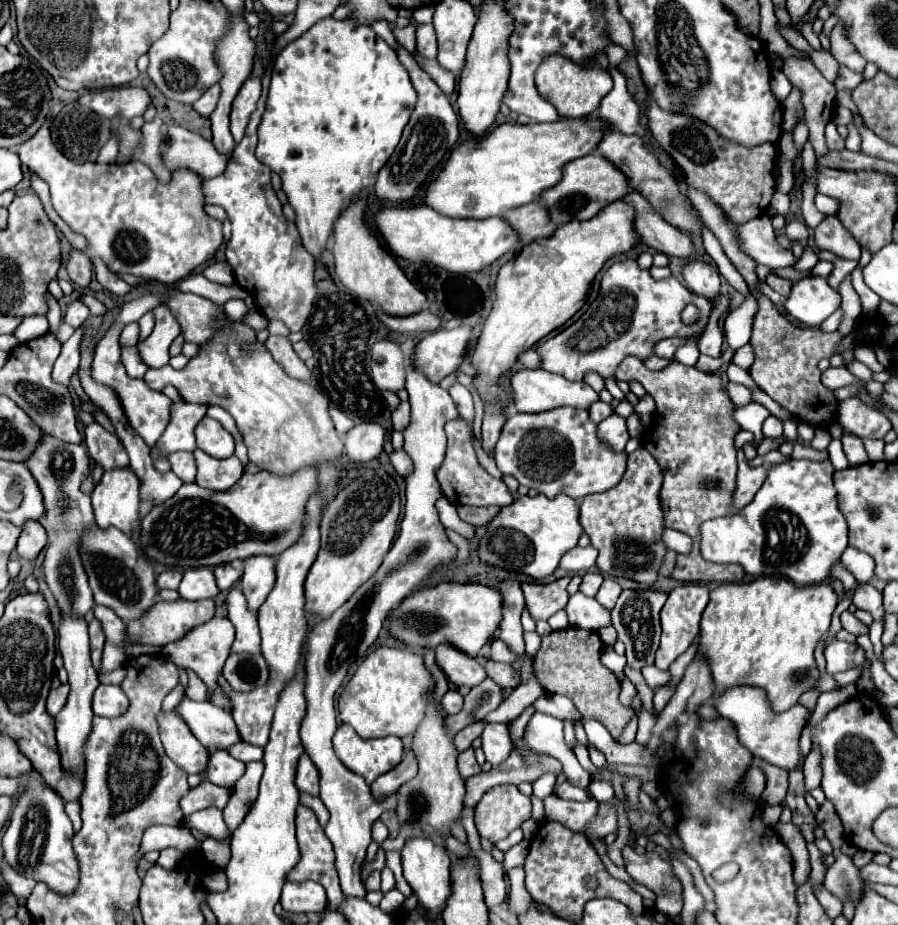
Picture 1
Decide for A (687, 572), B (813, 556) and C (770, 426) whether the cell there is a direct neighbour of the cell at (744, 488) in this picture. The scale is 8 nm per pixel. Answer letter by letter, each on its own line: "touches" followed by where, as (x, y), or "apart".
A: touches (735, 482)
B: touches (757, 491)
C: apart

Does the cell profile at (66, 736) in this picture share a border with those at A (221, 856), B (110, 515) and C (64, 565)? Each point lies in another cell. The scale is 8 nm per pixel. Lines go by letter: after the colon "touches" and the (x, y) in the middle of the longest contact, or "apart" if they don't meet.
A: apart
B: apart
C: touches (72, 612)

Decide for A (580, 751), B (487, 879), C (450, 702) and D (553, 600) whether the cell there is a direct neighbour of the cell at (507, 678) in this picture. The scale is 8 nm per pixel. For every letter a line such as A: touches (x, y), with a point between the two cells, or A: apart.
A: apart
B: apart
C: apart
D: apart

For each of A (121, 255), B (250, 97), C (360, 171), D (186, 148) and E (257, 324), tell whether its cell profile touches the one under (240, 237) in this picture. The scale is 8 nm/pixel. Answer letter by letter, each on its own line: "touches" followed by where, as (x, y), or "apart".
A: touches (202, 194)
B: touches (248, 122)
C: touches (257, 142)
D: touches (222, 172)
E: touches (262, 314)

